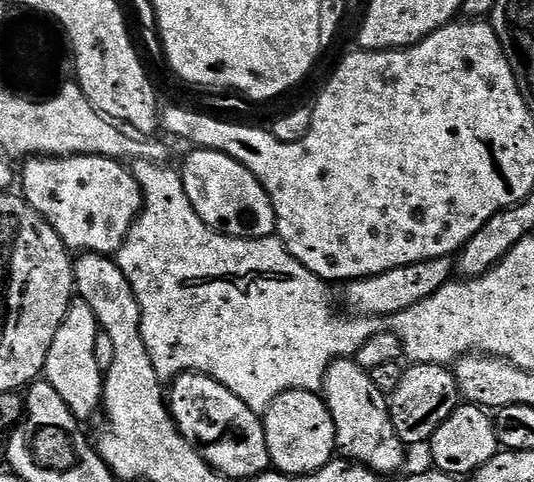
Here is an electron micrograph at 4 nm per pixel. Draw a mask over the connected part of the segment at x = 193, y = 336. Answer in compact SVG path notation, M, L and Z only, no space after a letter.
M135 159L132 163L132 170L136 181L142 190L142 212L134 220L132 229L124 241L124 245L116 253L118 268L128 277L128 285L132 285L132 293L142 310L140 325L142 326L142 336L144 345L148 345L148 357L152 357L152 365L156 365L156 373L164 381L173 381L177 375L182 375L185 371L195 371L201 375L212 377L224 385L224 389L232 389L248 409L252 409L260 417L265 415L266 410L280 397L280 393L289 391L312 391L321 392L328 369L337 359L349 359L357 356L360 345L368 341L368 337L376 337L384 329L384 323L378 317L351 317L349 314L337 315L334 312L334 303L330 300L330 291L327 280L321 279L316 273L312 273L288 249L277 237L267 239L237 239L228 236L221 231L210 228L196 215L188 195L185 193L182 184L181 174L174 171L170 165L160 163L149 163L143 159Z

